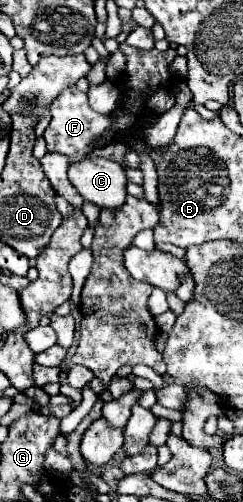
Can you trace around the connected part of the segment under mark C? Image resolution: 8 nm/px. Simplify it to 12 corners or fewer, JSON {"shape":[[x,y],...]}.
{"shape":[[111,159],[71,163],[69,179],[101,209],[125,203],[127,177]]}

